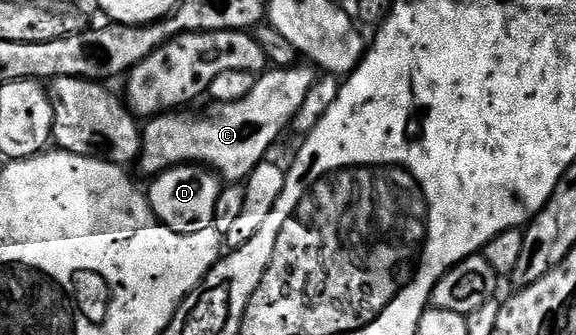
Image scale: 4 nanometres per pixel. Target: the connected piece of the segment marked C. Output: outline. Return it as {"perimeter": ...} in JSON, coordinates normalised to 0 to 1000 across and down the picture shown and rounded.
{"perimeter":[[[536,191],[467,203],[422,299],[365,313],[358,340],[281,334],[250,367],[241,499],[257,525],[271,525],[300,496],[340,490],[375,513],[392,546],[424,546],[446,493],[469,469],[467,445],[488,397],[507,379],[545,242],[547,209]]]}

